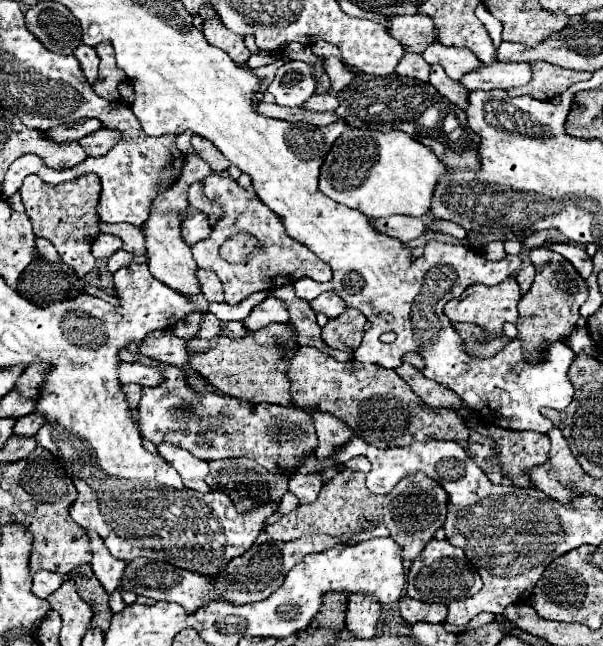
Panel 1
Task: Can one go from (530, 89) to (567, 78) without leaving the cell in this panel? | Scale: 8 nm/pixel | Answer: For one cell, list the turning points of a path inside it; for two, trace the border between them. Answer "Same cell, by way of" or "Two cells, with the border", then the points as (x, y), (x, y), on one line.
Same cell, by way of (548, 86)

